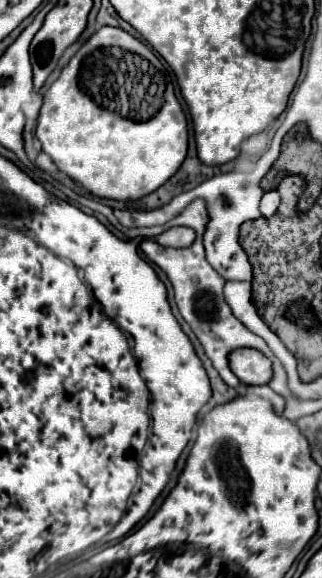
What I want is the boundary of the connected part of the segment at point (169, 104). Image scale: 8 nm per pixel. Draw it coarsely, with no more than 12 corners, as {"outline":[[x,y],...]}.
{"outline":[[101,27],[43,95],[37,139],[101,199],[187,157],[159,57]]}

